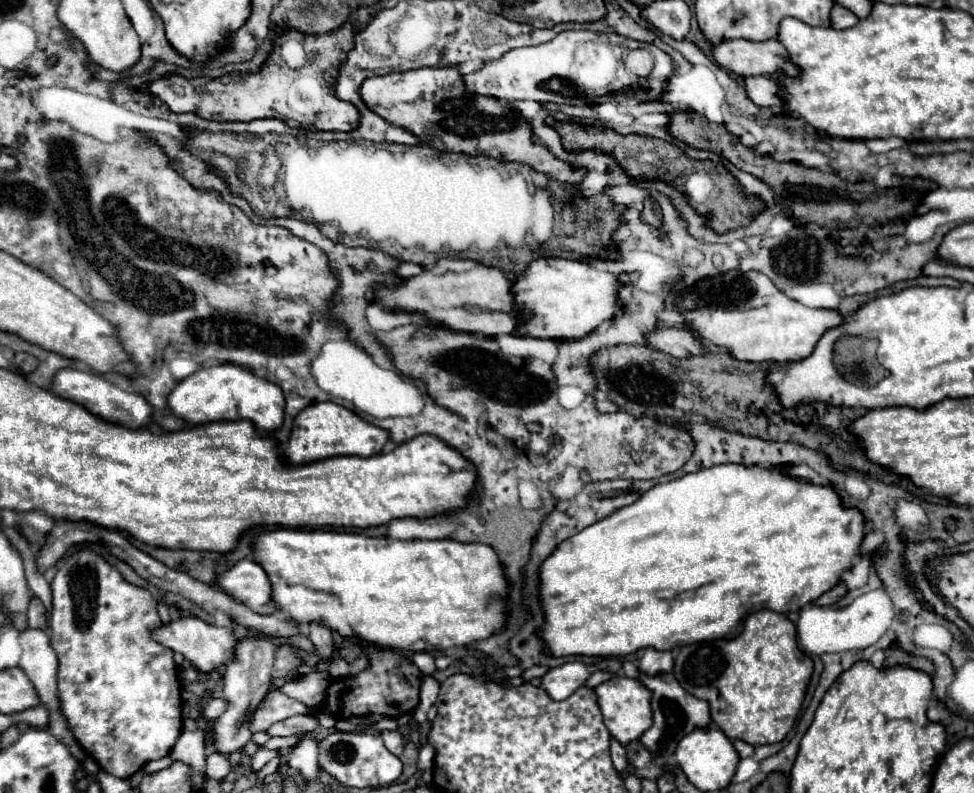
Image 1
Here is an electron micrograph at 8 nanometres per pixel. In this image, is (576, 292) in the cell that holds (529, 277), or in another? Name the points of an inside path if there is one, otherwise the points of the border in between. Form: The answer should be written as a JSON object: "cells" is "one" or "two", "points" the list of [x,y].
{"cells":"one","points":[[570,288]]}

